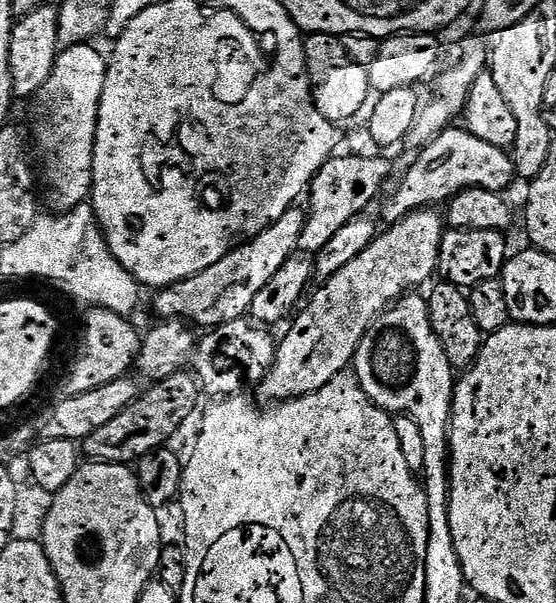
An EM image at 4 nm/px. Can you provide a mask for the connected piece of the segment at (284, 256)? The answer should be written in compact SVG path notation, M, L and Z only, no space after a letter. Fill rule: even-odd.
M295 205L285 211L276 222L263 229L260 234L239 242L225 259L208 265L200 273L181 279L171 287L157 292L158 300L154 307L162 319L180 319L187 324L199 323L202 329L218 327L221 323L235 322L251 310L256 293L260 293L270 283L272 277L285 265L286 260L295 254L298 239L305 223L305 212Z

